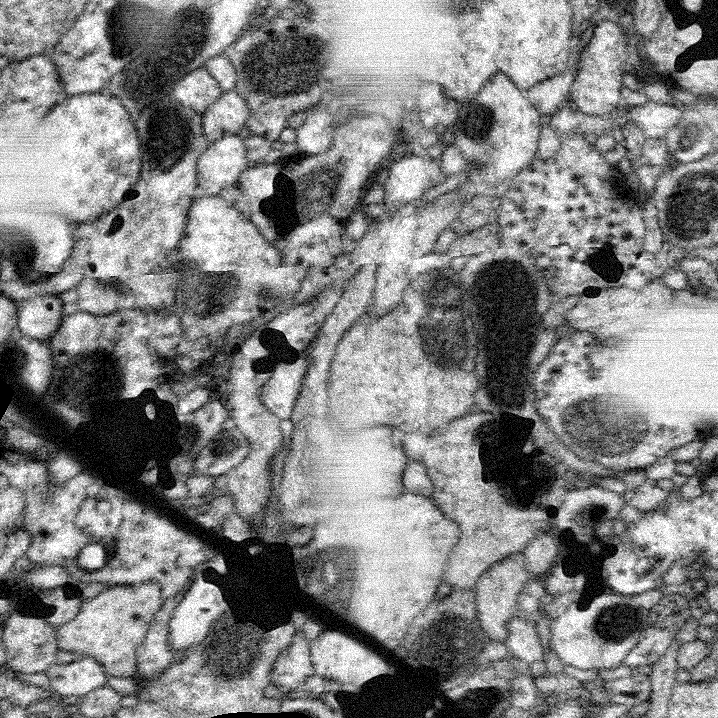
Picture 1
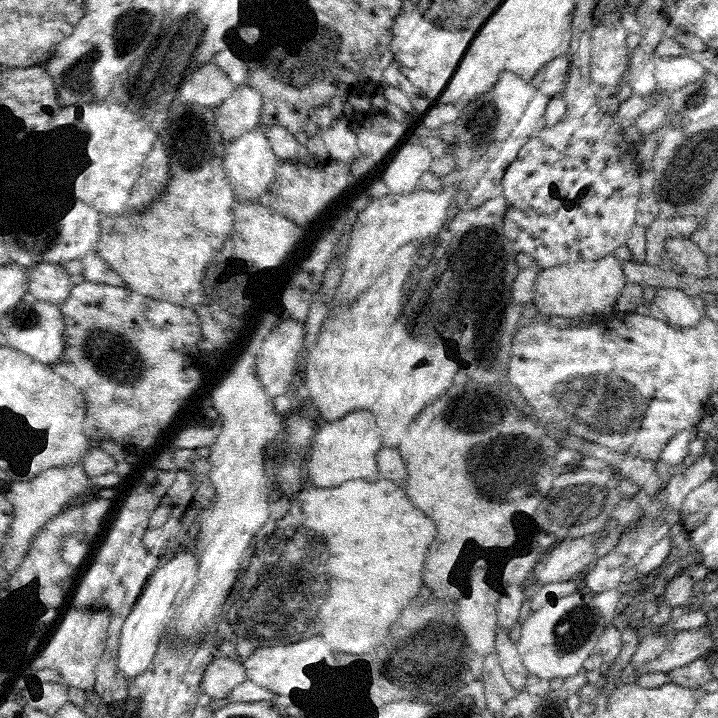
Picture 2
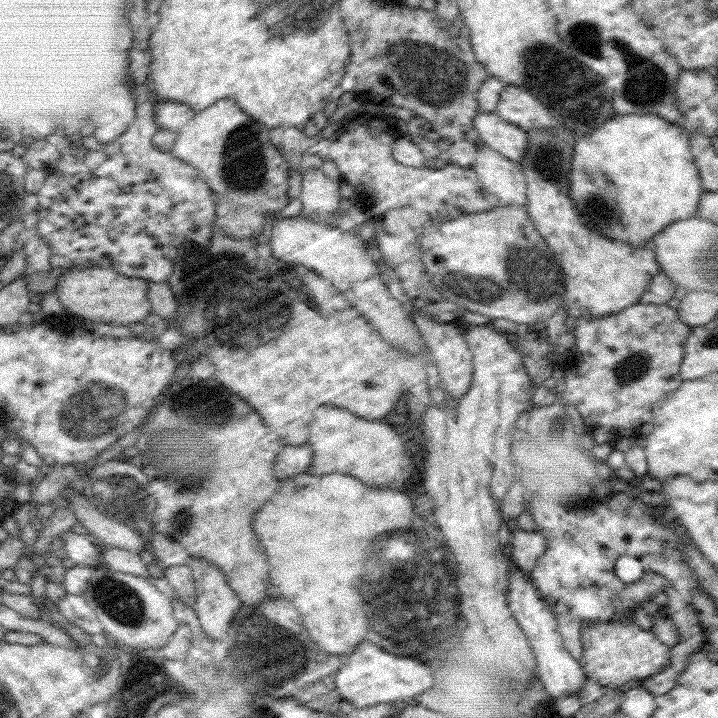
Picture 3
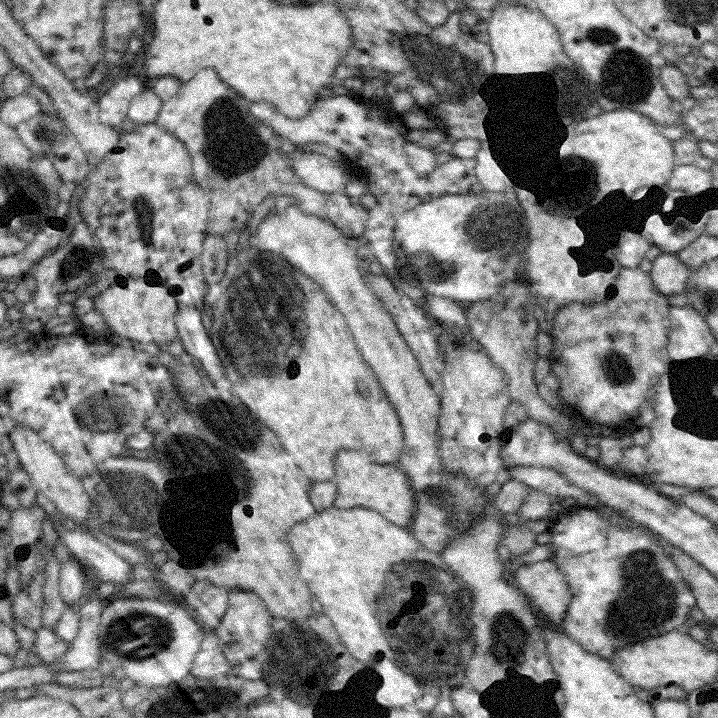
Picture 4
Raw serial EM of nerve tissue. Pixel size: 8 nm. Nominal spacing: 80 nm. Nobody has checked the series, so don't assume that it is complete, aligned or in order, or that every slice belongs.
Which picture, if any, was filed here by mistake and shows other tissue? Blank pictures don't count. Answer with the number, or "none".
none

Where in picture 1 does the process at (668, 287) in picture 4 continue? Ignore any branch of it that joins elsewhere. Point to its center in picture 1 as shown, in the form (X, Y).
(41, 317)

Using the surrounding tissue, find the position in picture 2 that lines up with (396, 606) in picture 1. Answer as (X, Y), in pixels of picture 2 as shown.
(381, 595)

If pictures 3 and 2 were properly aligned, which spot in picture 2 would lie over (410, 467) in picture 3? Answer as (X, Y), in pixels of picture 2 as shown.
(294, 471)

